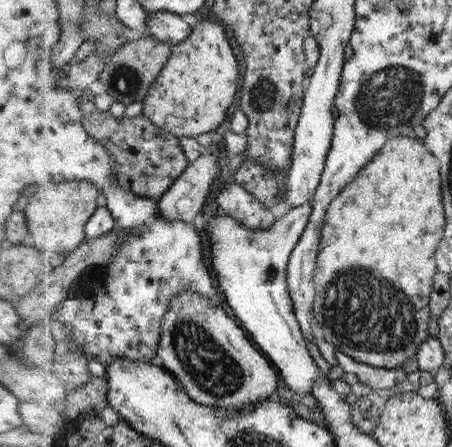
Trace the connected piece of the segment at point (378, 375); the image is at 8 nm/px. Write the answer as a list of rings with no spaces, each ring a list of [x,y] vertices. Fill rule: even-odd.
[[[340,350],[336,351],[336,364],[338,364],[347,373],[349,379],[360,381],[363,386],[369,387],[369,390],[393,388],[403,382],[406,378],[405,371],[397,369],[375,368],[354,358],[343,354]]]

